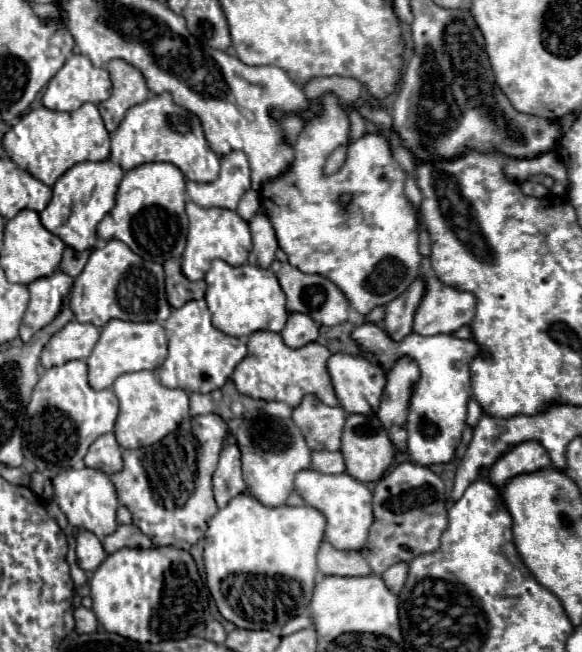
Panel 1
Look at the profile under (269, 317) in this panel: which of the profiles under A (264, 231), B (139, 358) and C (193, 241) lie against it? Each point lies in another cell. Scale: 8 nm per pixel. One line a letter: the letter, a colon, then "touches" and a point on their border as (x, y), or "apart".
A: touches (258, 266)
B: apart
C: touches (222, 261)

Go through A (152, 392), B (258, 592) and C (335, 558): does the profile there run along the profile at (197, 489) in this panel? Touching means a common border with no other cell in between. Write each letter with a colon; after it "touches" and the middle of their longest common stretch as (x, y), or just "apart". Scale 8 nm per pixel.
A: touches (158, 440)
B: touches (205, 524)
C: apart

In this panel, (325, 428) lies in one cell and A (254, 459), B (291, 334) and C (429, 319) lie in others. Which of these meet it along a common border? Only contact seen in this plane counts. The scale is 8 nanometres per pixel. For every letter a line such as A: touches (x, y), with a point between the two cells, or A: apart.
A: touches (301, 434)
B: apart
C: apart

